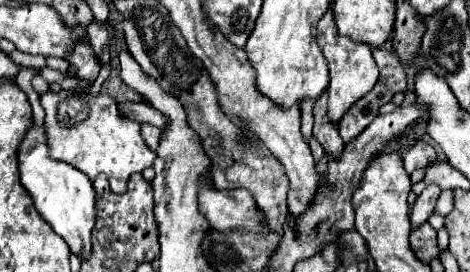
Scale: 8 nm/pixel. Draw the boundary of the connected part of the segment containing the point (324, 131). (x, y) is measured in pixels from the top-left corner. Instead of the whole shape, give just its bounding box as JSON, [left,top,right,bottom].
[313,92,343,160]

